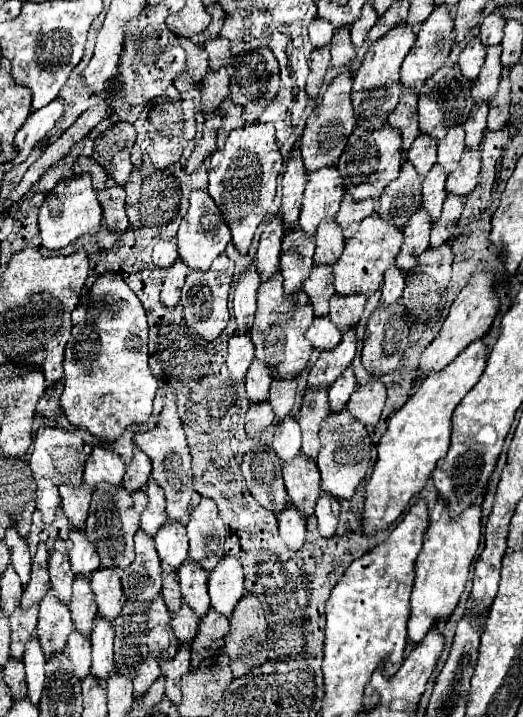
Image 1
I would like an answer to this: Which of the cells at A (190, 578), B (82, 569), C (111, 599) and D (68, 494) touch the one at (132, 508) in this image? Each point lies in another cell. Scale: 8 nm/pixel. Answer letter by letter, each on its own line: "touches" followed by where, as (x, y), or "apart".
A: apart
B: touches (93, 547)
C: touches (110, 568)
D: touches (88, 509)

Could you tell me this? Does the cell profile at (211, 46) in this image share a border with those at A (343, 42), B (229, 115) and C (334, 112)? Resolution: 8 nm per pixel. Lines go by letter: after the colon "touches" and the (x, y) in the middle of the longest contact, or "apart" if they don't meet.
A: apart
B: apart
C: apart

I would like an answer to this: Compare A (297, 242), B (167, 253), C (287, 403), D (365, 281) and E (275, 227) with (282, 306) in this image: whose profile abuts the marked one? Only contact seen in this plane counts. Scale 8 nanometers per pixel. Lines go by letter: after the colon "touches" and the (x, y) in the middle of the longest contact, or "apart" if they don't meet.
A: touches (282, 286)
B: apart
C: touches (284, 380)
D: apart
E: touches (270, 277)

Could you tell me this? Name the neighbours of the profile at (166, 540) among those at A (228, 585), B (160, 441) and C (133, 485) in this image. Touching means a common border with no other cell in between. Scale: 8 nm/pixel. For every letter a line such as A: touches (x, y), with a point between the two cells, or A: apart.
A: apart
B: touches (176, 520)
C: apart

